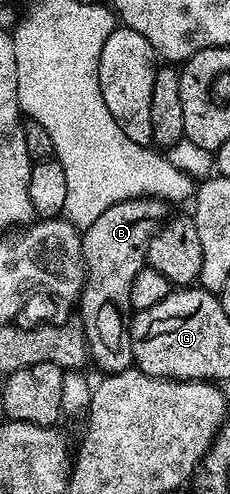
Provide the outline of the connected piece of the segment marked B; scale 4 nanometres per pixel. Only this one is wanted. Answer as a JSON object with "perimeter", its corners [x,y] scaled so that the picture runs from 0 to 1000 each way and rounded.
{"perimeter":[[[678,399],[526,407],[457,423],[457,431],[357,470],[378,567],[361,571],[361,595],[335,607],[335,638],[361,648],[391,725],[404,735],[413,727],[435,753],[543,751],[574,741],[578,632],[561,617],[561,577],[578,577],[578,561],[596,561],[639,530],[648,488],[700,466],[700,455],[730,449],[726,419],[713,405]]]}

